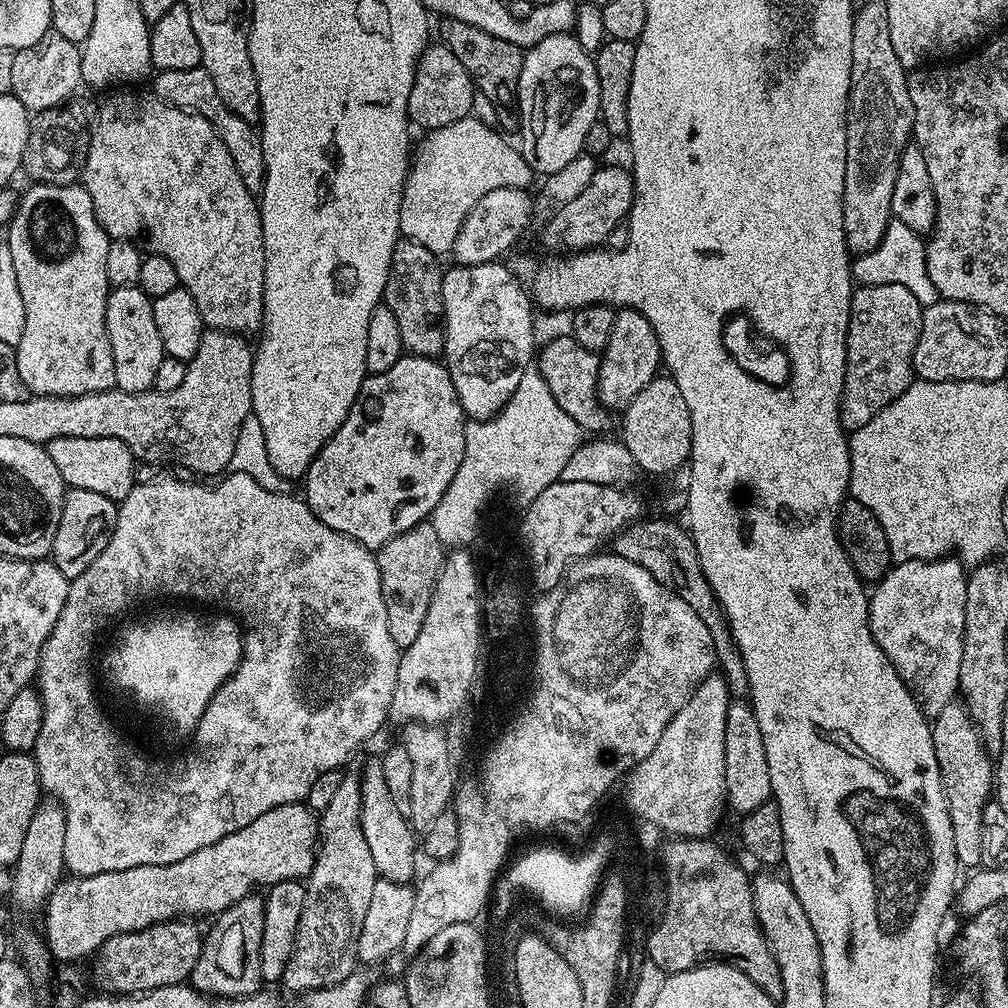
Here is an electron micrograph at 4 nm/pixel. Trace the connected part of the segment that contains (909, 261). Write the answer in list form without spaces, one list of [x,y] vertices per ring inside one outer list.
[[[895,218],[888,224],[882,242],[874,250],[861,253],[851,265],[853,279],[862,286],[866,285],[902,285],[910,290],[921,307],[928,307],[939,300],[936,287],[930,281],[926,270],[925,250],[927,245],[923,237]]]

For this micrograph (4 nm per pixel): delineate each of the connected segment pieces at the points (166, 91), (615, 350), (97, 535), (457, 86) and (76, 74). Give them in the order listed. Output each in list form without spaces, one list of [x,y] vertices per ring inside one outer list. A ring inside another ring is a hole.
[[[203,66],[190,70],[166,70],[155,73],[151,91],[165,104],[182,108],[185,112],[196,112],[212,124],[212,129],[220,135],[220,141],[230,150],[230,158],[234,158],[234,166],[242,174],[242,182],[246,182],[246,190],[259,194],[264,190],[264,155],[259,131],[254,127],[253,121],[238,118],[218,98],[218,90],[214,90],[214,82]]]
[[[619,309],[614,318],[614,330],[610,330],[610,342],[606,342],[600,356],[596,397],[609,410],[626,409],[630,402],[634,402],[634,398],[638,398],[638,390],[656,379],[661,368],[660,343],[658,334],[654,334],[654,326],[650,326],[650,322],[646,322],[638,310]]]
[[[68,488],[64,493],[62,502],[62,518],[58,518],[58,530],[54,533],[54,546],[50,553],[50,559],[58,570],[68,581],[78,578],[82,570],[106,550],[110,538],[114,534],[116,525],[117,501],[106,498],[102,494],[94,494],[94,490],[78,490],[77,488]]]
[[[439,42],[429,43],[420,56],[416,66],[414,86],[410,90],[408,103],[408,119],[423,130],[450,126],[471,113],[471,98],[474,85],[470,74],[466,74],[466,66],[454,58],[452,51]]]
[[[48,31],[34,46],[26,46],[14,55],[14,66],[10,70],[11,95],[22,102],[29,113],[35,114],[50,106],[63,104],[77,95],[76,87],[81,87],[81,49],[74,42],[66,42],[62,34]]]

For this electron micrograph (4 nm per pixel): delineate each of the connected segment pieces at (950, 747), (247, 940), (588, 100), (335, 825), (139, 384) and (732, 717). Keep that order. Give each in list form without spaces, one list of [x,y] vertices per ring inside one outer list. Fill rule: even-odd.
[[[963,703],[946,705],[931,725],[934,758],[938,758],[938,774],[946,794],[950,827],[954,830],[956,862],[961,869],[976,870],[981,867],[982,858],[982,810],[994,796],[994,760]]]
[[[253,894],[243,896],[234,902],[225,912],[219,913],[211,921],[212,929],[206,932],[200,946],[200,957],[194,962],[190,977],[191,987],[209,998],[236,999],[252,996],[262,988],[262,922],[264,921],[264,896]]]
[[[563,32],[542,38],[538,46],[524,52],[522,74],[516,87],[515,107],[518,111],[518,147],[532,167],[533,173],[541,177],[554,174],[554,170],[562,170],[562,166],[574,162],[576,156],[584,152],[586,134],[590,126],[600,115],[598,106],[598,74],[595,59],[576,40],[575,35]]]
[[[345,774],[342,782],[338,782],[338,790],[326,810],[318,816],[318,843],[316,845],[316,861],[306,877],[304,889],[304,905],[302,918],[296,931],[296,945],[290,954],[290,962],[284,971],[282,988],[291,994],[313,992],[326,986],[334,986],[342,982],[351,972],[358,968],[358,934],[362,934],[362,922],[366,922],[366,909],[370,906],[370,898],[378,879],[374,866],[374,858],[370,858],[370,846],[366,846],[366,834],[362,834],[360,825],[360,793],[359,775]]]
[[[135,284],[122,286],[121,288],[112,288],[108,293],[106,302],[106,334],[110,338],[110,350],[114,358],[114,378],[116,387],[121,392],[146,392],[152,388],[154,374],[158,374],[158,366],[162,363],[164,357],[164,347],[162,338],[158,334],[158,326],[154,323],[153,297],[147,296]]]
[[[732,702],[726,710],[726,758],[724,759],[724,794],[726,804],[737,814],[743,814],[750,810],[758,810],[767,800],[773,799],[770,786],[770,766],[766,766],[766,746],[762,742],[762,726],[758,726],[758,718],[754,714],[751,703]]]

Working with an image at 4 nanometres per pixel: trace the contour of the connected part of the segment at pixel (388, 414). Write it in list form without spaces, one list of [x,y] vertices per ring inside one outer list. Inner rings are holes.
[[[409,354],[401,356],[398,362],[394,362],[394,366],[390,366],[390,370],[365,375],[362,386],[358,390],[358,398],[354,402],[354,406],[350,406],[350,414],[346,414],[346,422],[342,422],[342,426],[338,426],[338,430],[328,439],[326,446],[322,446],[322,450],[308,468],[308,475],[303,477],[302,485],[304,484],[305,492],[303,495],[306,497],[306,503],[318,519],[326,522],[326,526],[330,526],[330,530],[338,530],[342,534],[354,538],[365,548],[379,550],[383,544],[390,542],[392,536],[410,530],[415,524],[423,524],[431,517],[442,494],[446,494],[446,486],[450,486],[450,482],[454,482],[454,474],[458,474],[458,466],[462,466],[462,454],[466,450],[465,423],[466,417],[458,402],[458,390],[454,390],[454,382],[443,363],[436,358]]]

